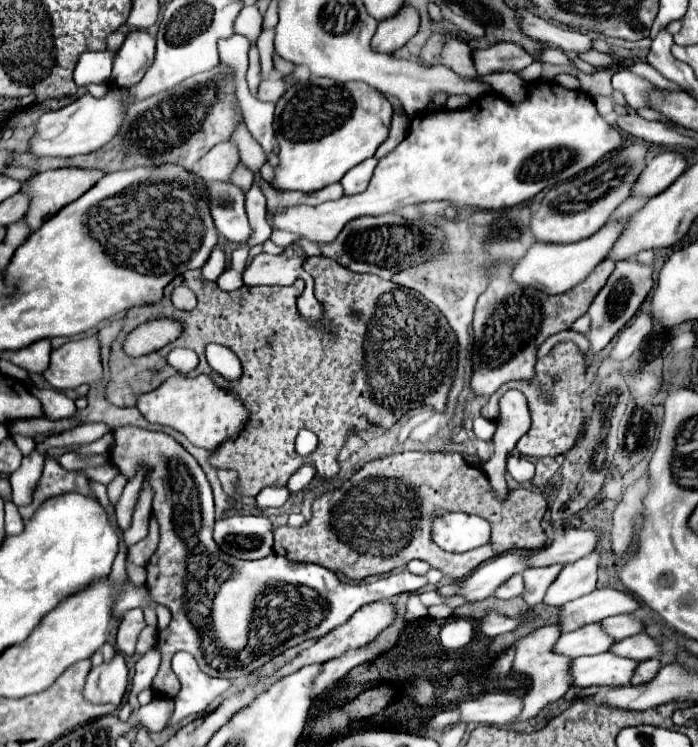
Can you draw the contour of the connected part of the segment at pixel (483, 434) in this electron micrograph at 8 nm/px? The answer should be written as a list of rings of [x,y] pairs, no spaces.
[[[474,418],[474,434],[476,438],[482,438],[482,440],[490,440],[494,436],[494,420],[486,420],[486,418]]]

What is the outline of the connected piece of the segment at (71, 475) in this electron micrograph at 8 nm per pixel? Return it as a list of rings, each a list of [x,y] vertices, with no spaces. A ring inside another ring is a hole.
[[[46,458],[44,464],[44,472],[36,484],[36,490],[32,494],[32,502],[26,506],[20,506],[20,514],[22,518],[32,516],[32,512],[40,506],[40,502],[44,502],[48,496],[60,494],[60,492],[80,492],[80,494],[90,494],[92,490],[88,486],[88,478],[80,476],[78,472],[68,472],[64,470],[54,458]]]

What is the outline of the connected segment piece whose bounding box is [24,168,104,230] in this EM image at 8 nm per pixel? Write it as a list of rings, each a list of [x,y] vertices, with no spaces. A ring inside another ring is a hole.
[[[60,168],[60,170],[46,170],[36,174],[26,186],[24,190],[30,194],[30,210],[24,216],[24,220],[28,222],[28,226],[32,230],[38,230],[44,220],[48,220],[50,216],[54,216],[58,210],[62,210],[66,204],[78,200],[84,192],[88,192],[100,178],[104,176],[104,170],[98,168]]]

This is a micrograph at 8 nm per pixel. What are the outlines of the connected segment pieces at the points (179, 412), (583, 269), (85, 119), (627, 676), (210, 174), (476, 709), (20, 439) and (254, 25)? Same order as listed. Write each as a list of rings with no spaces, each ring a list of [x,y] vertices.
[[[175,348],[172,350],[167,361],[169,364],[182,363],[179,375],[172,376],[172,380],[166,380],[160,388],[154,392],[142,394],[136,400],[136,408],[142,412],[142,416],[148,422],[170,426],[178,432],[182,432],[194,446],[216,450],[226,440],[234,440],[240,436],[240,432],[246,426],[246,406],[242,400],[238,400],[232,392],[218,388],[212,376],[200,374],[196,378],[187,378],[185,373],[193,370],[199,362],[197,354],[190,349]]]
[[[626,218],[608,222],[594,236],[588,236],[588,238],[572,242],[572,244],[536,242],[528,250],[528,254],[524,258],[520,258],[518,264],[514,266],[512,278],[518,284],[534,286],[534,288],[544,290],[548,294],[564,294],[564,292],[572,290],[574,286],[578,286],[582,280],[586,280],[590,276],[590,272],[608,256],[608,252],[612,250],[612,246],[616,244],[616,240],[620,238],[620,234],[622,234],[624,228],[626,228]]]
[[[108,82],[108,92],[102,98],[84,94],[82,98],[74,100],[72,104],[60,110],[46,112],[36,126],[36,134],[32,138],[30,150],[38,156],[78,156],[78,154],[88,154],[102,148],[120,132],[124,124],[124,118],[128,112],[126,98],[128,98],[126,88],[114,82]]]
[[[612,652],[580,656],[572,662],[572,686],[628,686],[638,662]]]
[[[220,142],[206,156],[200,158],[198,176],[206,182],[230,182],[230,174],[240,162],[240,154],[236,144]]]
[[[494,690],[472,700],[464,700],[458,704],[458,708],[462,710],[462,722],[510,726],[518,722],[522,714],[522,698],[522,694]]]
[[[12,434],[12,440],[16,442],[16,446],[20,448],[20,452],[24,454],[24,456],[28,456],[34,448],[36,448],[36,442],[34,442],[34,438],[30,438],[30,436],[22,436],[22,434]]]
[[[244,6],[240,16],[236,18],[236,34],[242,34],[246,38],[250,38],[252,42],[256,42],[256,38],[260,36],[262,30],[262,16],[258,12],[256,6]]]

